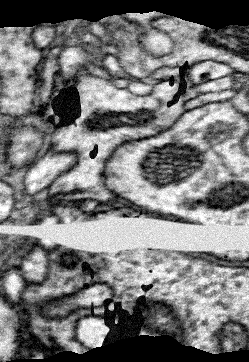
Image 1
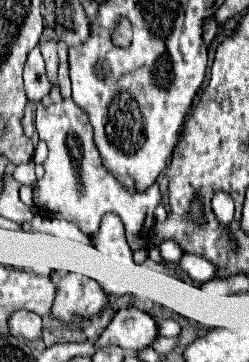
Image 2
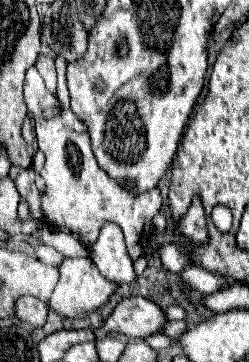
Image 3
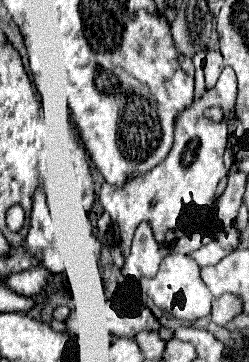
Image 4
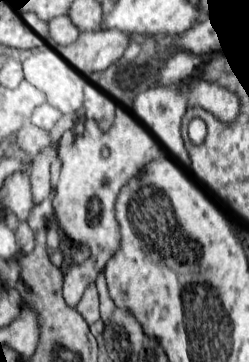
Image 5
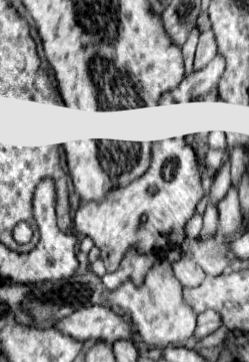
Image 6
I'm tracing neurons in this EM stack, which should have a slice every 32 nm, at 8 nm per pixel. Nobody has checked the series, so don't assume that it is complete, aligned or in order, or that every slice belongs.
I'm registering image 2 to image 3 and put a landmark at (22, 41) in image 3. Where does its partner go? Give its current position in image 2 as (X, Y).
(25, 21)

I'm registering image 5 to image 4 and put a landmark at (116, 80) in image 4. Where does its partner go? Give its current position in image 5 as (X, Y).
(183, 258)

